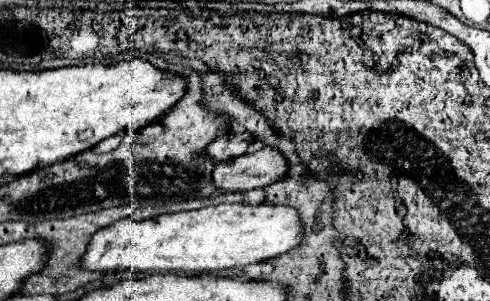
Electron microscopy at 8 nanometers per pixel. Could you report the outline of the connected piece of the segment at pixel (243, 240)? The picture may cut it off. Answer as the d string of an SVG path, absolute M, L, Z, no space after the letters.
M220 204L206 206L200 210L186 210L174 214L162 214L152 220L136 222L132 218L118 220L110 228L92 236L92 242L82 256L82 268L88 270L136 270L136 272L218 272L230 268L244 268L254 262L270 260L288 250L300 248L304 244L304 224L298 216L298 210L292 206L274 206L274 204Z

